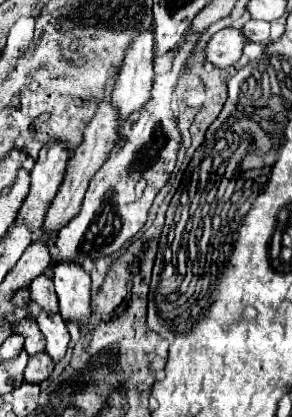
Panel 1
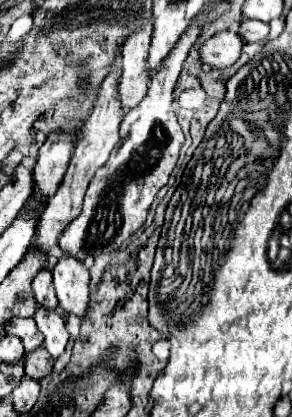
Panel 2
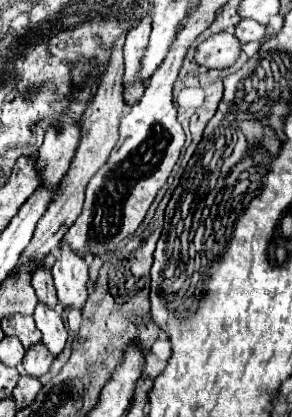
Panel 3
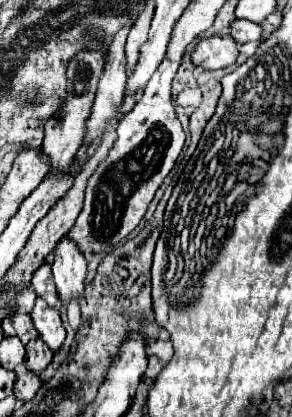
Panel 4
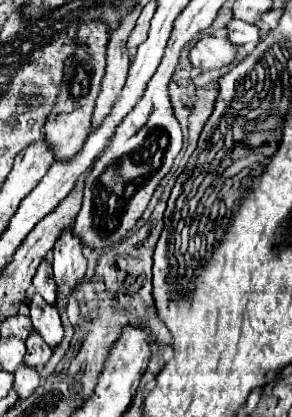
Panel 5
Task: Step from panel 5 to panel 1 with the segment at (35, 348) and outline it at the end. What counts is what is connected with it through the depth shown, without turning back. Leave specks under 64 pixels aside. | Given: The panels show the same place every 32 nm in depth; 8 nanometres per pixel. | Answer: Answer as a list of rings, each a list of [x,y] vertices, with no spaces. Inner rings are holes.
[[[42,352],[28,360],[28,366],[24,370],[24,380],[28,380],[30,384],[42,384],[52,374],[52,370],[54,370],[52,358],[46,352]]]

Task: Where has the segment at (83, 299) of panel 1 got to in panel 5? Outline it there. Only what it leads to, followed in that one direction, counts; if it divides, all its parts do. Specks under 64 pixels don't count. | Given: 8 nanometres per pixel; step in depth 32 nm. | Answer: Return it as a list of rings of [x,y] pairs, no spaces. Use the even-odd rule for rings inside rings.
[[[64,230],[64,234],[56,240],[52,252],[54,252],[52,262],[54,280],[58,284],[60,294],[68,298],[78,290],[86,274],[86,258],[82,256],[82,244],[76,236],[72,236],[72,230]]]

